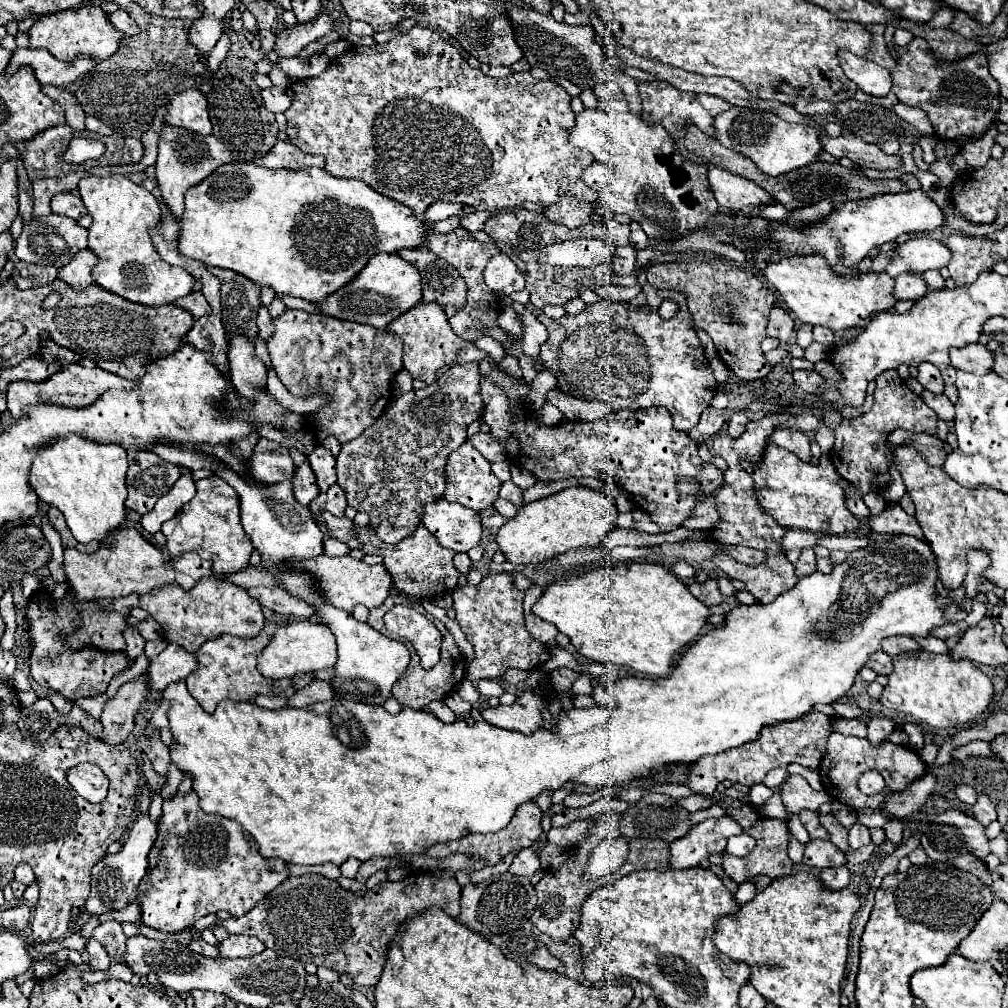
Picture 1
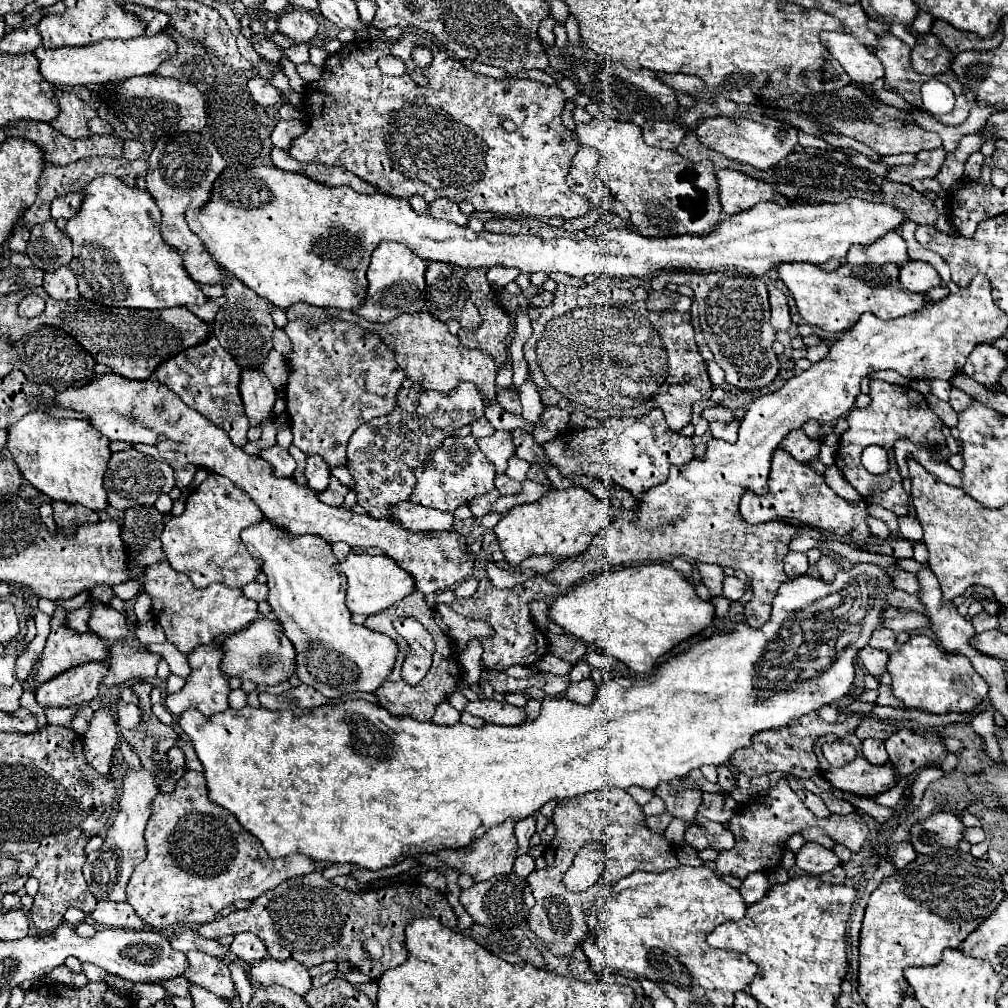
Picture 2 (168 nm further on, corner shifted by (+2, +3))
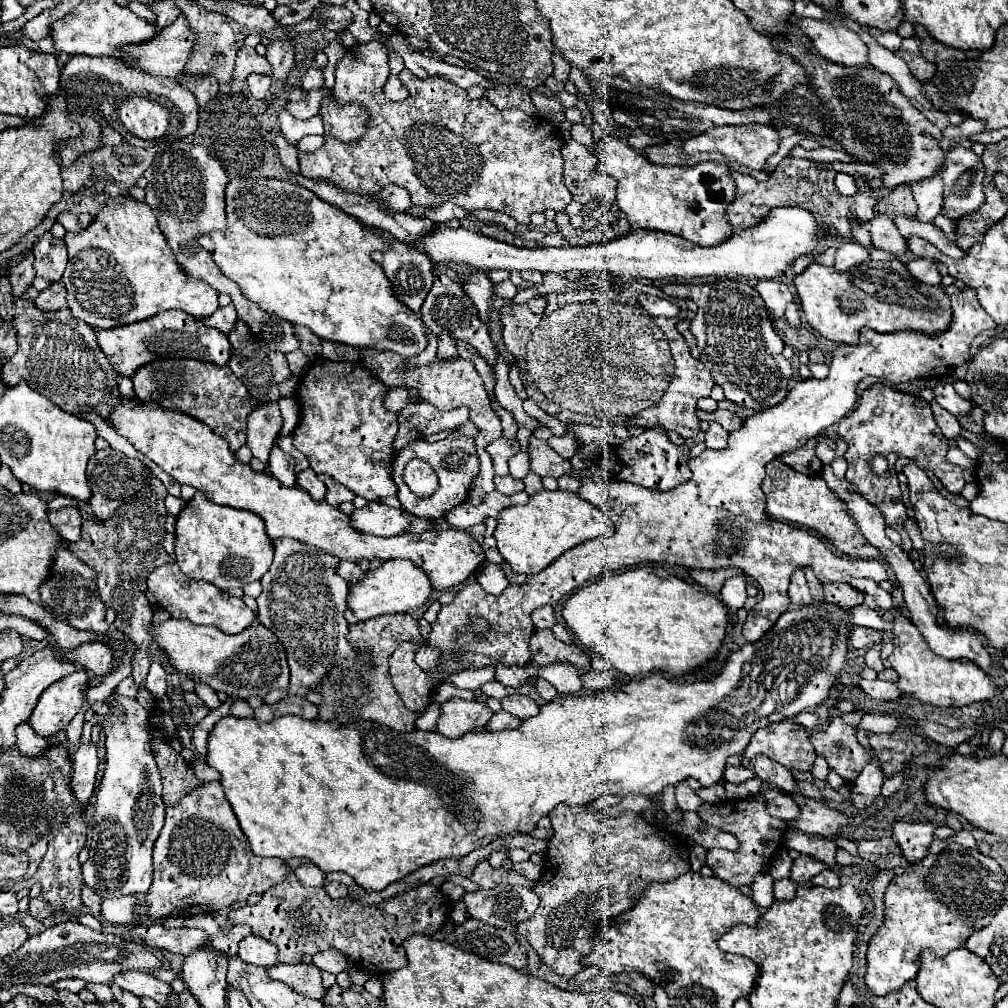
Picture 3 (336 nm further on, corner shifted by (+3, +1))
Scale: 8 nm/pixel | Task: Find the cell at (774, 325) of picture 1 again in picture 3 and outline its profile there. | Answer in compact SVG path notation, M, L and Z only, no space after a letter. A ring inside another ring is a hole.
M759 281L755 289L761 293L767 309L775 319L781 319L787 305L793 301L793 293L789 291L789 287L779 281Z

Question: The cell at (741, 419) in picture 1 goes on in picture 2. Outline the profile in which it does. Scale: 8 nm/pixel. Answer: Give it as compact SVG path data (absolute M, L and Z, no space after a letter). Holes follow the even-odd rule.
M714 421L714 423L710 423L712 437L728 441L728 443L736 441L736 431L738 431L738 421L732 421L732 423L716 423Z

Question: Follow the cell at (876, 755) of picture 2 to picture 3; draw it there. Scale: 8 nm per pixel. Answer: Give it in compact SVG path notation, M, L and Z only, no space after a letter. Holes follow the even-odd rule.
M865 741L863 743L867 753L871 755L871 761L865 765L865 769L861 771L861 775L857 777L857 781L851 785L853 789L853 797L851 801L855 803L855 807L863 809L863 807L869 807L875 797L881 795L881 785L883 785L883 773L881 773L881 761L877 761L877 755L873 753L873 749L869 749L869 743Z

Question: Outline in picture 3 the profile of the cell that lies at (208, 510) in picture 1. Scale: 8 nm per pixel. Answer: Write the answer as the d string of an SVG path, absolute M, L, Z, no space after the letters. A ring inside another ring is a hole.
M197 491L177 515L175 539L175 557L179 569L187 577L195 581L209 581L223 591L259 581L273 561L271 539L265 533L261 517L243 509L217 505L201 491Z

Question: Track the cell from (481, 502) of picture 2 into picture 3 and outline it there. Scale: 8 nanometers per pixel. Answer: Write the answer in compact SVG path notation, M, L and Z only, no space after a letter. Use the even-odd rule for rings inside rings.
M361 349L361 365L365 365L367 369L373 371L375 377L379 377L383 383L391 385L391 387L415 387L419 393L421 393L421 399L423 401L429 401L433 403L437 409L455 409L459 405L467 405L469 407L469 415L471 415L471 421L479 427L481 435L475 437L475 447L477 447L477 453L479 453L479 459L481 459L481 473L477 475L477 479L473 481L473 487L471 487L471 493L469 493L469 501L473 505L479 505L483 501L485 495L489 495L491 491L495 491L495 485L493 485L493 465L491 465L491 457L487 455L485 451L485 445L489 445L491 441L499 439L501 437L501 421L497 417L497 413L491 409L491 403L489 403L489 397L485 393L485 387L483 387L483 379L479 377L479 373L475 371L473 367L473 361L469 359L463 359L463 357L453 357L453 359L435 359L433 363L429 365L411 365L411 367L405 367L409 359L401 357L401 355L395 355L395 353L389 353L389 351L377 351L377 349Z

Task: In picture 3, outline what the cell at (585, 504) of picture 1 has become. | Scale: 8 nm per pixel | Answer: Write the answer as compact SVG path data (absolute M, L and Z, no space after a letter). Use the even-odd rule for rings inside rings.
M541 489L531 497L527 505L505 509L505 513L497 517L497 527L493 535L497 539L499 553L511 565L513 573L535 575L549 567L559 555L573 549L575 545L613 533L615 533L613 521L599 507L581 499L577 493Z

